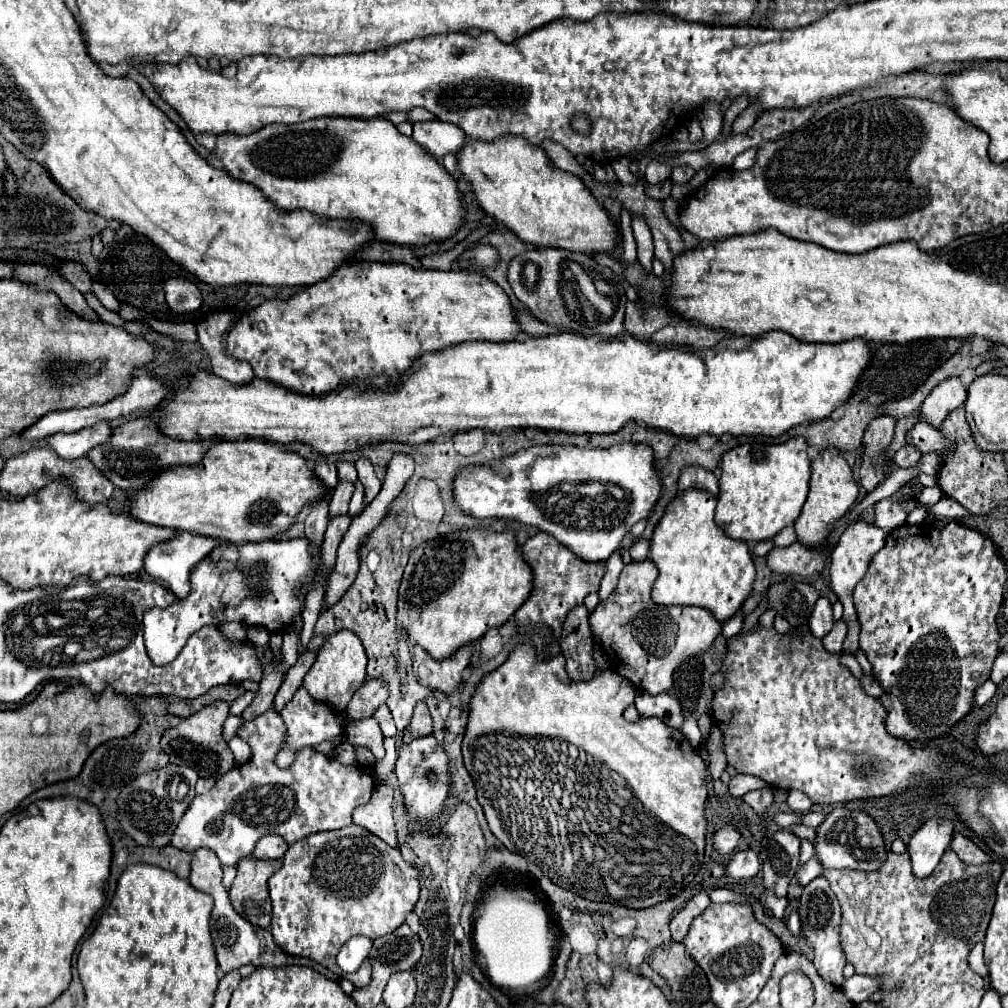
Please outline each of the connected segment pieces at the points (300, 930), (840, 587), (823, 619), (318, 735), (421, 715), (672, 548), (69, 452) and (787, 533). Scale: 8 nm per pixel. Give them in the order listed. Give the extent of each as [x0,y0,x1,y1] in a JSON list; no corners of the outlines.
[[269,825,419,989],[829,519,887,655],[809,597,833,639],[277,687,343,767],[403,701,433,743],[651,491,755,623],[47,421,113,459],[773,527,797,547]]

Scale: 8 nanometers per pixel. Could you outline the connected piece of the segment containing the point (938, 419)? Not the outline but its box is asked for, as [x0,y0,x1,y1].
[921,377,967,429]

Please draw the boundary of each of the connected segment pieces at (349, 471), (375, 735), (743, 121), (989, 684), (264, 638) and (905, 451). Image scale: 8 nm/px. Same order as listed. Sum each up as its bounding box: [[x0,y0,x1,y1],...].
[[337,461,357,481],[345,717,385,759],[732,105,757,134],[975,679,997,705],[247,629,269,649],[890,445,922,468]]

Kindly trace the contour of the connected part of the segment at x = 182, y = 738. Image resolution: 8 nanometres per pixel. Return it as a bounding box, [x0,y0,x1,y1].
[161,701,235,779]

